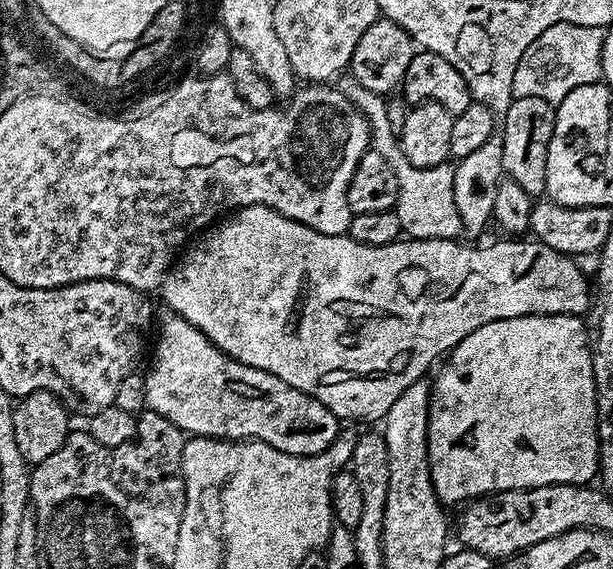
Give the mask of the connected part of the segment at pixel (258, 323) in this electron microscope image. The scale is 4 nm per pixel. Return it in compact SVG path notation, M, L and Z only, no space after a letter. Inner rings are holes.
M264 205L242 206L223 220L195 239L200 239L200 241L192 240L182 250L178 260L168 269L161 286L163 301L168 305L166 308L178 317L183 317L193 327L197 327L208 341L212 341L223 353L229 354L233 359L249 367L257 367L261 371L269 371L269 375L277 375L277 379L289 383L289 387L297 387L297 391L325 403L325 407L329 407L329 411L333 411L333 415L344 422L382 422L387 416L389 407L397 403L405 387L413 387L413 383L424 380L428 376L427 368L435 360L438 362L444 355L450 354L451 350L461 343L461 339L465 339L473 331L477 331L477 327L485 323L527 317L530 313L583 315L590 309L593 300L593 289L589 284L589 277L578 269L575 261L568 254L553 251L553 247L534 239L495 241L492 245L485 246L484 249L462 245L462 240L459 239L425 239L424 241L400 239L391 245L369 247L357 243L352 237L346 235L342 237L321 235Z

